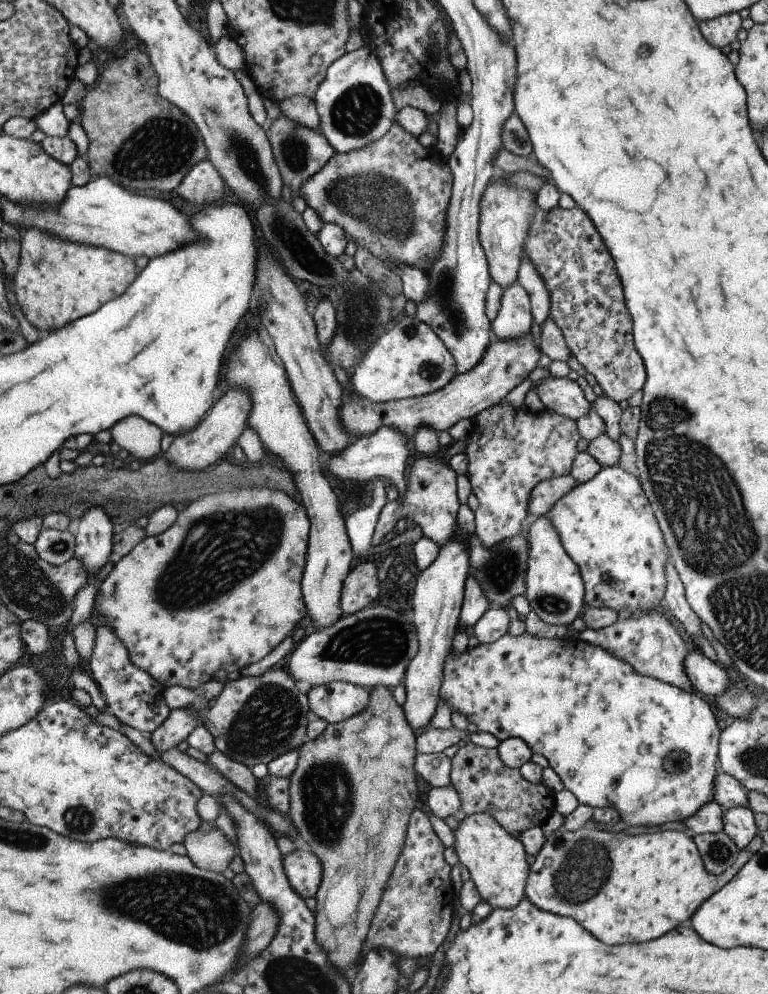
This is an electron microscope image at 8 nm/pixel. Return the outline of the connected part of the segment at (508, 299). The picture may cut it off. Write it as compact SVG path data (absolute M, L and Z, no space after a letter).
M514 282L504 289L498 316L491 321L494 340L524 340L532 327L532 312L528 292Z

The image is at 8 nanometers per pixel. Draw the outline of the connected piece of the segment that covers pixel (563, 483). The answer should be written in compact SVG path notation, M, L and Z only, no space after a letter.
M563 475L538 482L538 484L534 486L534 490L530 492L528 514L540 517L546 515L546 512L548 512L562 496L566 496L576 484L576 480L574 480L571 475Z

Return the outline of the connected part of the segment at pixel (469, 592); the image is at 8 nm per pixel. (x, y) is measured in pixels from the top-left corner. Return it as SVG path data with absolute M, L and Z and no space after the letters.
M469 576L465 583L463 604L460 610L457 626L464 626L470 631L480 618L490 608L490 600L486 598L486 592L482 590L482 584Z

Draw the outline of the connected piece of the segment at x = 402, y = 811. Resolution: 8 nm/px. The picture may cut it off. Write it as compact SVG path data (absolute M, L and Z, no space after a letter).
M374 686L370 689L370 702L362 714L350 716L350 719L340 722L340 724L329 724L318 738L305 743L300 749L300 759L297 764L297 771L290 777L290 814L298 835L302 837L310 845L310 851L318 856L318 860L322 862L322 882L321 888L317 892L317 940L318 944L322 944L330 964L338 970L347 972L347 975L352 976L357 968L362 964L364 950L364 940L366 934L370 931L370 922L374 919L374 912L377 911L378 902L382 900L382 892L386 887L386 882L390 878L392 868L402 852L404 846L404 838L408 820L412 816L412 812L416 809L416 801L418 800L418 780L416 780L416 772L414 772L414 760L416 759L416 738L417 735L413 732L410 724L406 721L405 712L402 706L396 702L393 696L393 690L386 686Z

